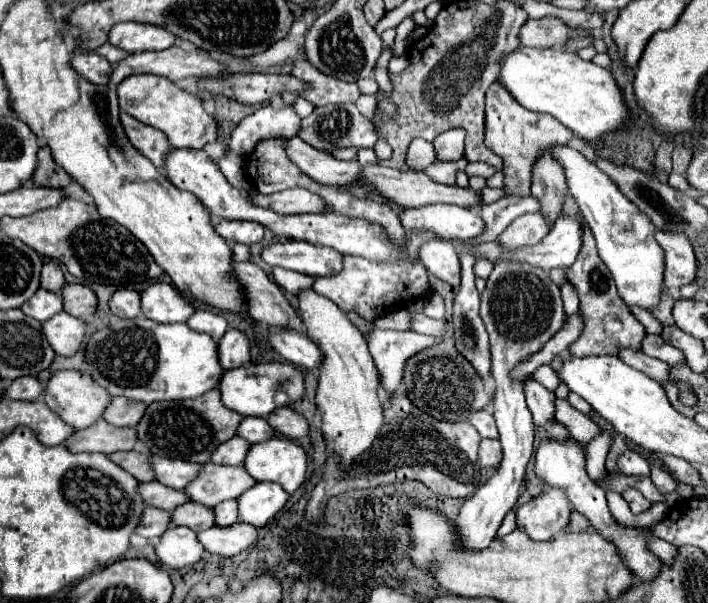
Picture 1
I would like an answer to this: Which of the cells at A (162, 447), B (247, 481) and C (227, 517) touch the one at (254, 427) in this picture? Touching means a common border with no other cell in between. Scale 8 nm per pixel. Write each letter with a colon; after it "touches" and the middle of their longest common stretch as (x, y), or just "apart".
A: touches (239, 425)
B: apart
C: apart

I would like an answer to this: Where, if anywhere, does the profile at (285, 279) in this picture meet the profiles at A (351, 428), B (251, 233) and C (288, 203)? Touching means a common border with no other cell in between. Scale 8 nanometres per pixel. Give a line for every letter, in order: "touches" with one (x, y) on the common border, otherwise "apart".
A: touches (304, 289)
B: apart
C: apart

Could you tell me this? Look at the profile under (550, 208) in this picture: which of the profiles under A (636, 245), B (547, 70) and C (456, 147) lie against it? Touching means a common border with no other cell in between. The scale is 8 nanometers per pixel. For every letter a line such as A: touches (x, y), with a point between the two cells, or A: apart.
A: touches (561, 168)
B: apart
C: apart

